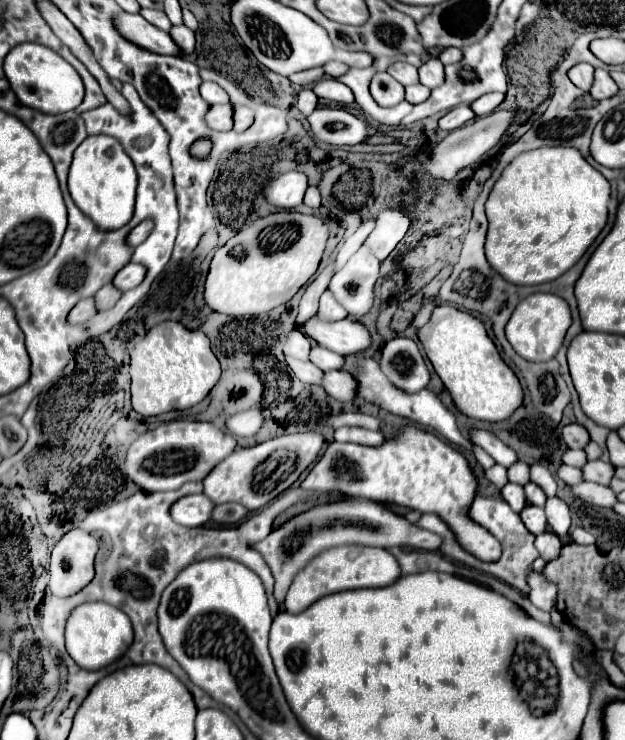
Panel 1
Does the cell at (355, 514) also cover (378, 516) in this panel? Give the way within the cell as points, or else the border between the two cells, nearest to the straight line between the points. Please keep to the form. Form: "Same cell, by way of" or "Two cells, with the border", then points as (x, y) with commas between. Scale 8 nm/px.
Same cell, by way of (366, 511)

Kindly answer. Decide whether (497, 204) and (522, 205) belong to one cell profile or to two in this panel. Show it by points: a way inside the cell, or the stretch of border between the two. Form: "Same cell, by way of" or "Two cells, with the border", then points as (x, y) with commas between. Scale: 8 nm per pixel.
Same cell, by way of (500, 210)

